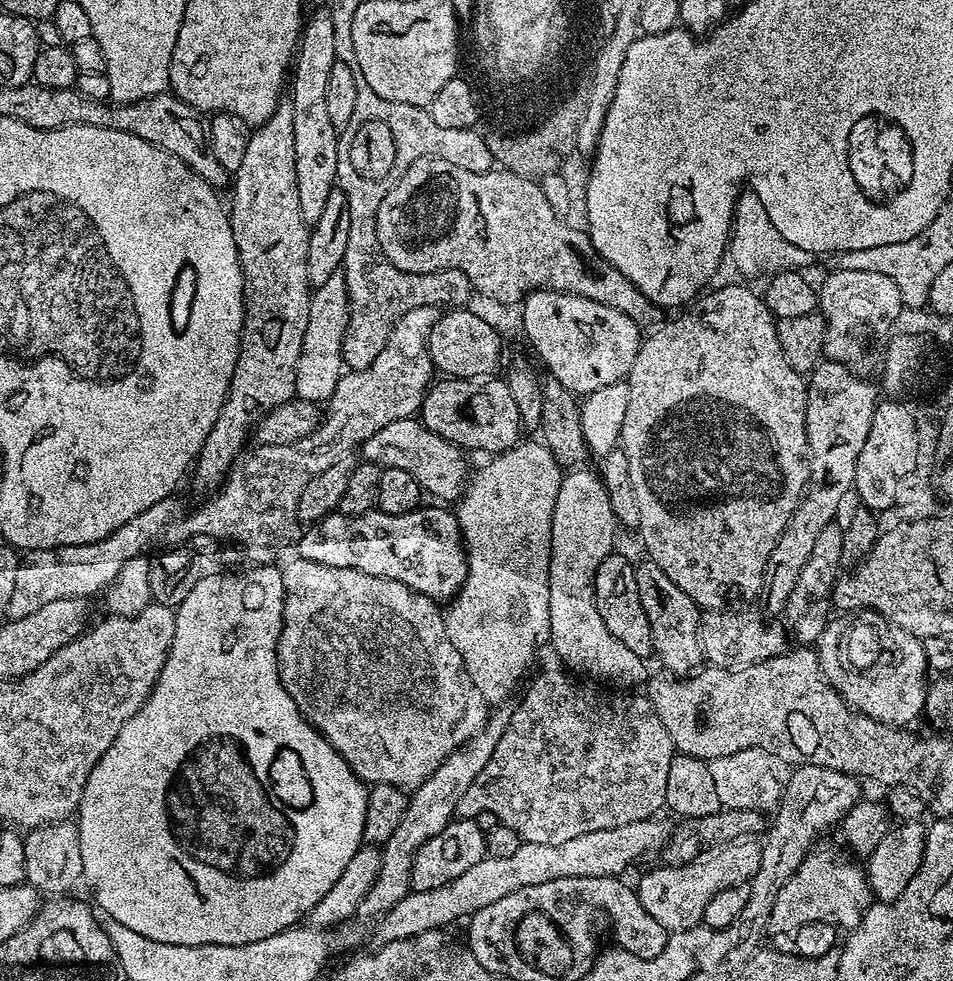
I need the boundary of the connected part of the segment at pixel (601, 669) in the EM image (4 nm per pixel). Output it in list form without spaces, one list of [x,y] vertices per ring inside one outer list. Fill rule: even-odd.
[[[584,470],[569,471],[561,479],[558,498],[554,498],[547,635],[552,636],[552,648],[560,655],[565,669],[617,684],[620,690],[632,690],[635,684],[645,683],[645,657],[626,650],[626,646],[606,630],[606,622],[602,622],[596,605],[596,571],[604,559],[613,555],[612,543],[616,540],[618,523],[601,477],[595,471],[580,471]]]

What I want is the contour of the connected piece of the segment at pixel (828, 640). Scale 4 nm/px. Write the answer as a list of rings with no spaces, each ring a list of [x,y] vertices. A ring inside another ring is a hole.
[[[860,610],[855,613],[854,619],[856,619],[856,636],[864,641],[856,640],[852,644],[851,626],[839,624],[836,618],[829,619],[828,625],[822,630],[814,651],[820,658],[820,669],[824,672],[824,678],[828,681],[828,685],[844,699],[848,707],[892,728],[907,729],[916,719],[921,719],[930,683],[924,642],[919,636],[902,630],[902,626],[894,626],[877,612]],[[852,652],[856,656],[864,657],[857,664],[852,664]]]

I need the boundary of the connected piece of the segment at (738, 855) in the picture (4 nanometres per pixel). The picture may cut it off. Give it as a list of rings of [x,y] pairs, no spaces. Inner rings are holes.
[[[743,836],[734,842],[720,847],[713,846],[706,852],[700,852],[698,858],[694,858],[685,864],[673,864],[671,866],[659,866],[653,872],[648,872],[641,878],[640,884],[635,885],[638,898],[646,911],[653,916],[670,934],[681,932],[687,928],[697,927],[703,921],[706,902],[718,894],[718,890],[726,890],[735,884],[748,884],[753,874],[758,870],[762,862],[762,844],[755,836]]]

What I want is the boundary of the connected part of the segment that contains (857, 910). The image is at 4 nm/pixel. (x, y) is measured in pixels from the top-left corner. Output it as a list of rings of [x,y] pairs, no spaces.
[[[813,847],[790,882],[778,890],[774,910],[770,910],[769,933],[796,932],[803,924],[833,924],[843,930],[851,930],[860,925],[860,919],[874,900],[867,871],[861,865],[859,868],[856,865],[859,863],[847,851],[820,847]]]

